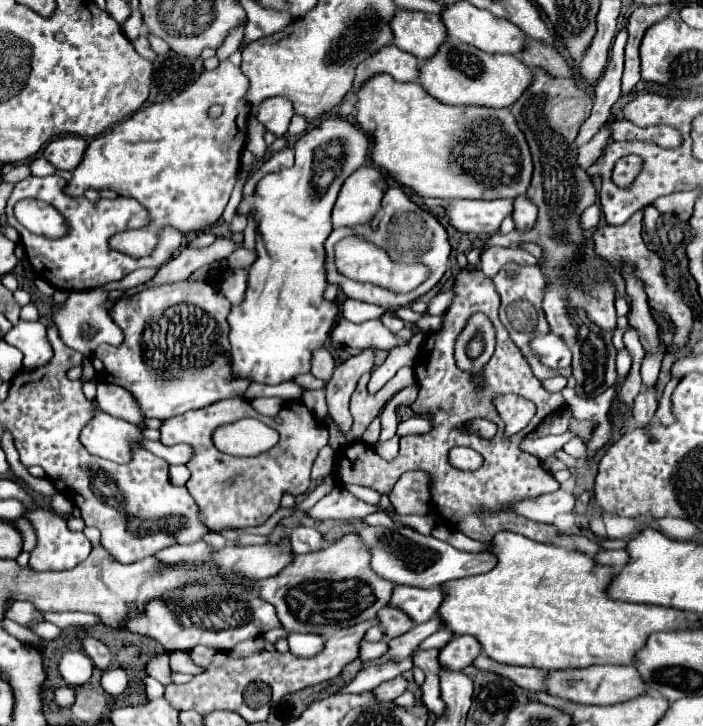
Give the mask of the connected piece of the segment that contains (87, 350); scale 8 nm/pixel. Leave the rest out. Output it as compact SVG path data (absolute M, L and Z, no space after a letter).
M93 288L93 290L87 290L87 292L71 292L65 306L57 308L57 312L53 314L53 322L59 328L61 340L69 348L81 352L87 358L97 350L99 344L107 342L107 344L117 346L123 340L123 332L111 322L109 312L103 308L105 300L107 300L107 290L101 292L101 288Z

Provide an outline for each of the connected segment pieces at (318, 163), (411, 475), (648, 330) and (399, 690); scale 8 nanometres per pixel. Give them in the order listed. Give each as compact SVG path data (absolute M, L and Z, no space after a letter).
M341 118L321 120L319 126L309 130L295 144L295 164L287 170L265 174L259 180L255 192L241 200L237 214L253 214L261 244L257 246L255 262L249 266L245 298L241 304L233 306L227 316L231 374L235 378L247 378L259 384L281 384L311 372L313 352L327 344L329 334L335 328L339 316L339 304L335 300L323 298L323 292L327 288L323 242L333 230L331 210L335 206L339 190L347 176L351 176L363 164L367 148L369 138L353 124Z
M417 470L405 472L389 492L397 514L427 514L431 506L431 478Z
M631 268L623 270L623 278L627 282L627 294L631 296L631 312L629 312L629 326L633 326L639 334L639 340L647 354L659 352L659 338L657 338L657 324L651 316L651 308L647 304L647 296L643 292L643 284L631 276Z
M397 676L393 680L387 680L383 684L379 684L373 692L373 696L379 700L379 702L391 702L393 698L397 698L399 694L403 694L407 690L407 680L403 676Z

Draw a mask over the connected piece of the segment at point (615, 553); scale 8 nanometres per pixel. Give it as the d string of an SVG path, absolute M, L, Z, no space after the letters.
M601 550L595 556L597 564L605 564L605 566L611 566L611 568L623 566L627 560L629 560L629 556L627 556L625 550Z

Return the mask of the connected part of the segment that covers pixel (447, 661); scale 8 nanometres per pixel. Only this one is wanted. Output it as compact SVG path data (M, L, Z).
M457 636L439 650L439 666L443 670L463 670L481 654L479 642L471 636Z

